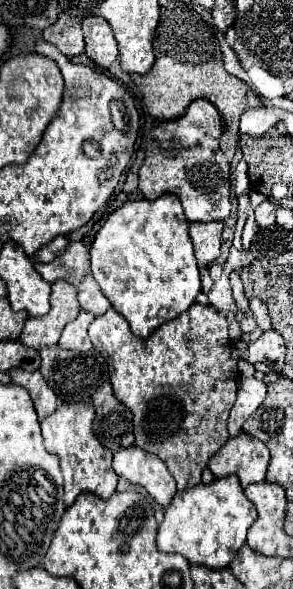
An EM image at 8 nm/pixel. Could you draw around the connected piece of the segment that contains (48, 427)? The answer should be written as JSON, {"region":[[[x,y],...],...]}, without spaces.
{"region":[[[62,403],[54,415],[42,421],[44,447],[60,457],[60,467],[64,475],[64,503],[72,505],[80,493],[94,493],[102,499],[116,491],[118,475],[112,469],[112,451],[106,449],[92,431],[94,421],[92,403]]]}

